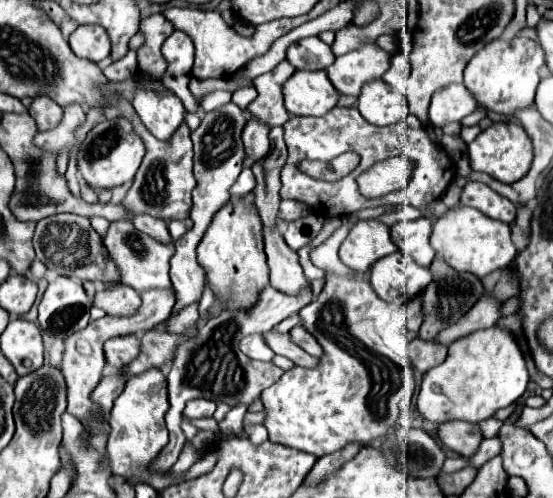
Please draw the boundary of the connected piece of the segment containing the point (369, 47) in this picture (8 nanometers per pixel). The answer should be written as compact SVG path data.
M366 43L336 61L326 69L328 79L340 95L358 97L364 83L380 79L390 66L391 54L378 49L374 43Z

